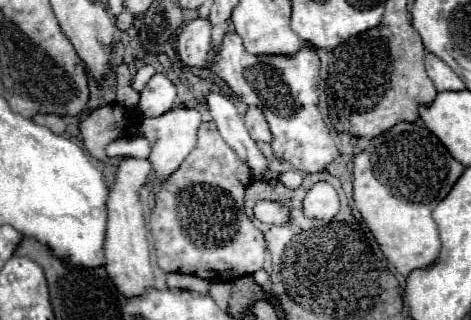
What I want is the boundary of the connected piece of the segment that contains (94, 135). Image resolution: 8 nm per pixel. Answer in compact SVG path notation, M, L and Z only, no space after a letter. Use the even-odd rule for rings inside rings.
M106 105L102 109L96 109L86 119L80 121L80 131L84 137L84 145L90 151L90 155L102 163L118 165L122 157L106 157L104 147L110 141L118 139L118 131L132 127L136 121L136 113L128 111L118 105Z

